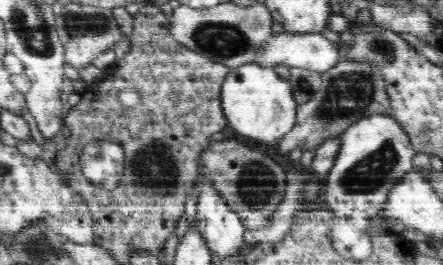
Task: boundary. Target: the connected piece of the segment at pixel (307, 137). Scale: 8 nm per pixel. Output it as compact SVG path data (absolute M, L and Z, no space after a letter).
M341 61L328 72L321 74L322 85L307 102L298 104L298 119L292 129L278 143L280 153L288 153L298 145L314 150L324 141L334 140L344 134L355 121L374 114L392 116L392 102L386 92L387 82L382 73L374 71L368 64L356 61Z

